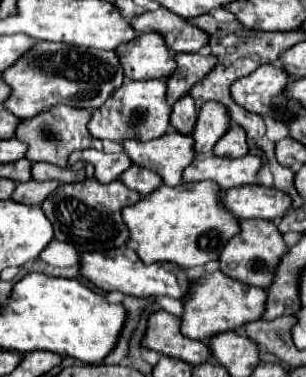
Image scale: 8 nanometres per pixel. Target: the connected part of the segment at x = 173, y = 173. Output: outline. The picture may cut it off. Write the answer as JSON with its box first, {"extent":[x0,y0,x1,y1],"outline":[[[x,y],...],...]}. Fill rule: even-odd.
{"extent":[121,131,193,185],"outline":[[[171,131],[159,139],[143,141],[127,141],[121,143],[123,151],[127,151],[129,159],[145,169],[161,175],[165,185],[179,185],[183,169],[193,161],[193,139],[191,135],[181,135]]]}

